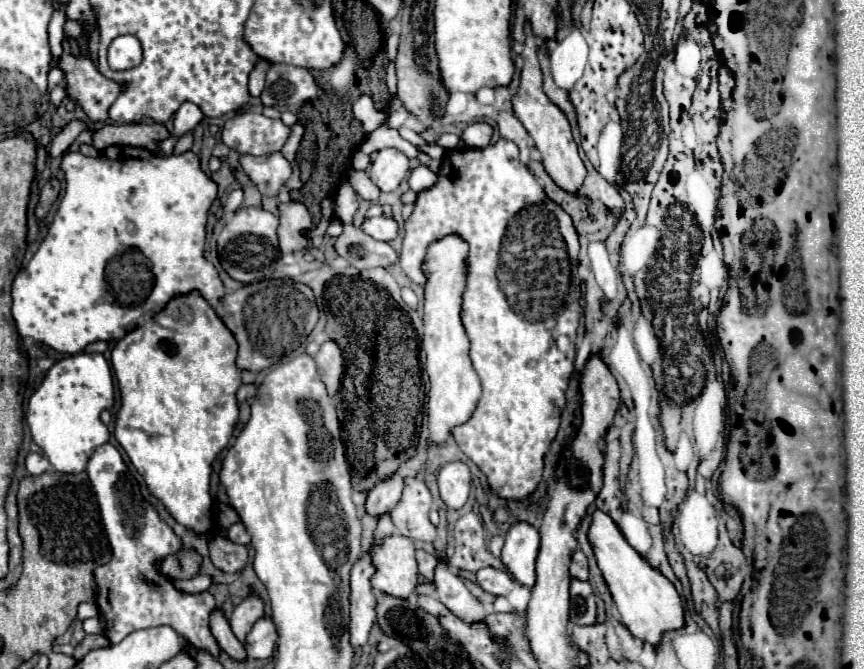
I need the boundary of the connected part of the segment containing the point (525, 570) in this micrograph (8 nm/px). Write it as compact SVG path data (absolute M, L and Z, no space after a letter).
M520 521L512 525L512 529L504 537L502 547L502 561L508 567L508 571L516 577L518 583L532 587L536 581L534 575L534 563L538 555L538 531L526 521Z

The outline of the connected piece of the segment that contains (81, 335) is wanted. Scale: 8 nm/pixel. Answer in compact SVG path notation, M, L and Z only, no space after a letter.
M114 145L104 149L96 159L82 153L66 153L62 169L66 175L66 193L48 235L12 283L12 317L22 337L32 337L62 353L80 353L88 343L122 339L126 331L148 325L176 295L196 291L206 301L224 297L226 289L218 271L204 259L206 217L218 189L216 183L202 173L200 161L192 151L158 157L146 149Z

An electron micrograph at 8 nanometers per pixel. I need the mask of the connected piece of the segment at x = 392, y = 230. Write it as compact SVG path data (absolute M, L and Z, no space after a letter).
M370 217L362 221L360 229L378 241L392 241L398 233L398 223L390 217Z

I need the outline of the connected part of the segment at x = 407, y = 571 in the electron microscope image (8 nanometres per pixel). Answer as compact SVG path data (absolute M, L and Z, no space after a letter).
M388 535L378 545L370 547L372 567L376 567L370 583L376 591L406 599L418 583L418 567L414 543L402 535Z

